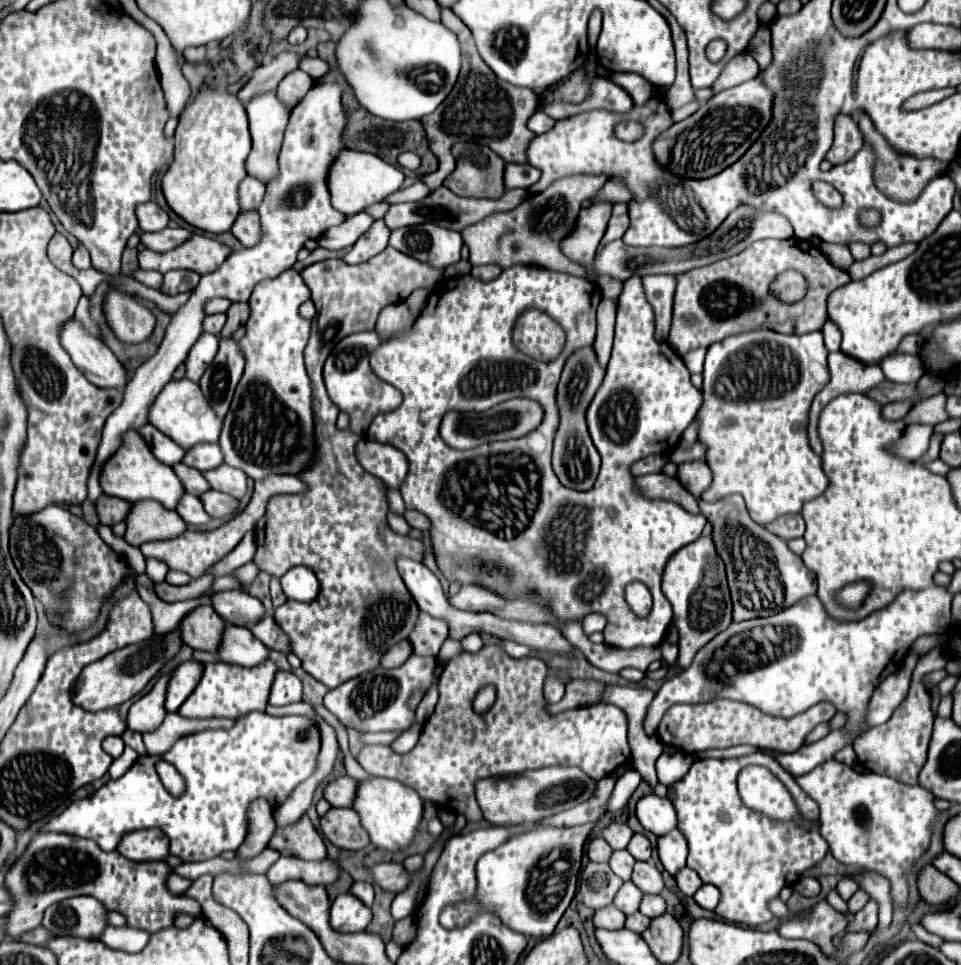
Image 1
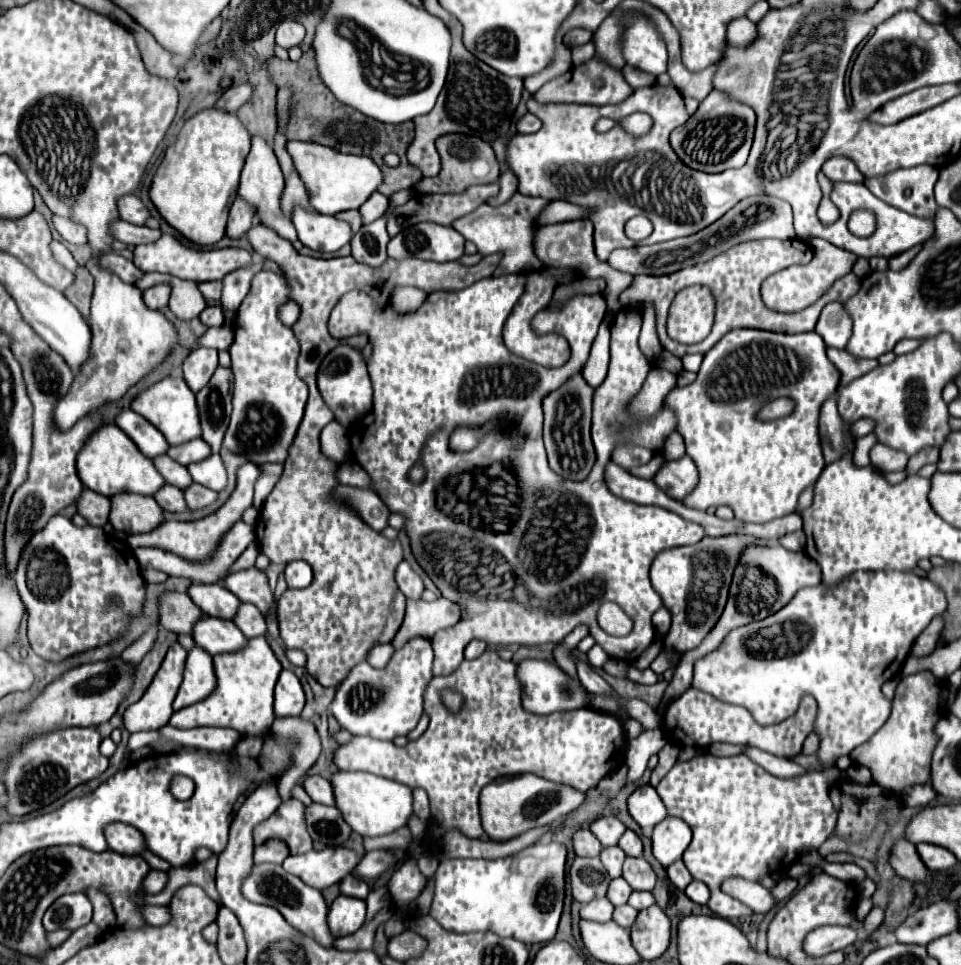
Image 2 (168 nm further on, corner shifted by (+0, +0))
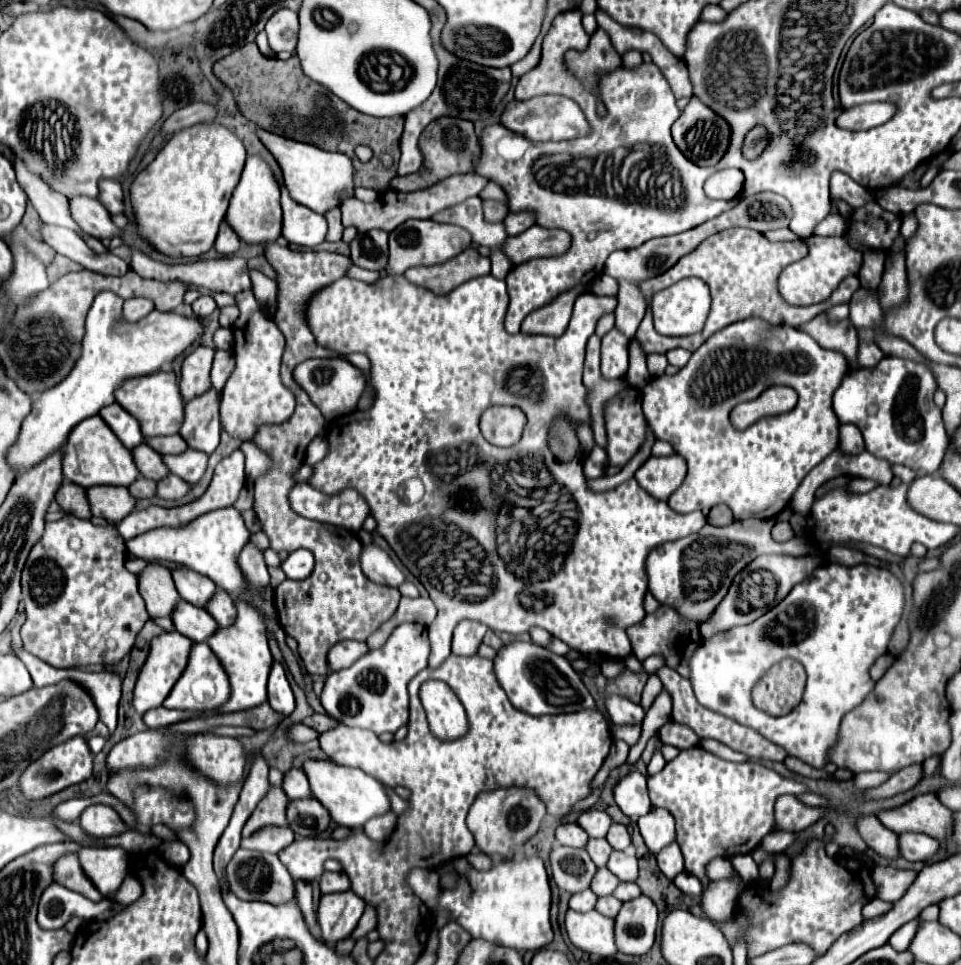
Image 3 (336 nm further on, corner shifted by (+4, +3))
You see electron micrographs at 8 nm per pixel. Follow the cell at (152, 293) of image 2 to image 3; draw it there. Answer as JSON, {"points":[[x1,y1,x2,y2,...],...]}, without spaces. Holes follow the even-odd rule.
{"points":[[132,297,124,303,124,319,126,321,138,321,144,315,148,315,154,309,154,303,146,297]]}

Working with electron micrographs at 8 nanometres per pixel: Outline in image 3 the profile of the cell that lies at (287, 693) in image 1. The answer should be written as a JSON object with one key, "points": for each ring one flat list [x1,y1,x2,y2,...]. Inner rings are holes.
{"points":[[276,661,268,679,268,703,276,713,290,715,294,711,294,693,286,679,284,667]]}

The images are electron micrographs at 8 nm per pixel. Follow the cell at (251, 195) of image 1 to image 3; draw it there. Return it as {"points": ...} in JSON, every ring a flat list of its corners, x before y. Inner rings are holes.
{"points":[[224,221,222,225,220,225,220,231,218,231,218,237,216,237,216,251,220,253,220,255,232,255,232,253,236,253,238,251,238,247,240,247,240,237,238,237,238,233]]}

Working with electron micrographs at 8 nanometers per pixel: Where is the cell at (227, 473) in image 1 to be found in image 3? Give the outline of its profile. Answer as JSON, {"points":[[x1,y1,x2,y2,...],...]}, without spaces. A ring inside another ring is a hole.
{"points":[[186,449,180,455,164,455,166,467,188,483,198,483,208,467,208,455,196,449]]}

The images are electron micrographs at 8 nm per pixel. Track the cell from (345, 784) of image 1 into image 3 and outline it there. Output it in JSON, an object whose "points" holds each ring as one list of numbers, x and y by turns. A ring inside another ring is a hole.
{"points":[[290,769,286,775,284,775,284,785,282,789,286,791,286,795,290,799,306,799,306,797,312,797,312,791,310,791,310,783,308,783,308,777,302,769]]}

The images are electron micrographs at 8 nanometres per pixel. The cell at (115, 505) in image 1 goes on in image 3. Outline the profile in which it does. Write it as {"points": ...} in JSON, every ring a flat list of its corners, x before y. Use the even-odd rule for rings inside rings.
{"points":[[64,481,60,491,56,493,56,501,60,503,62,511,68,515,76,515,80,519,90,519,90,503,88,503,88,495,86,489,78,487,76,483,68,483]]}

